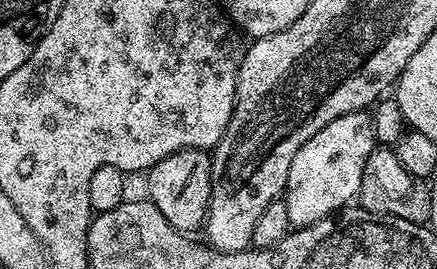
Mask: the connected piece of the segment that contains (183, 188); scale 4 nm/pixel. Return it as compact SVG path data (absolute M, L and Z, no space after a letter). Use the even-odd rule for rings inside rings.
M179 148L174 154L162 158L153 168L147 169L148 192L147 199L151 200L158 210L162 210L162 218L170 222L179 232L192 234L203 229L204 221L208 219L208 203L212 193L212 158L203 148Z

